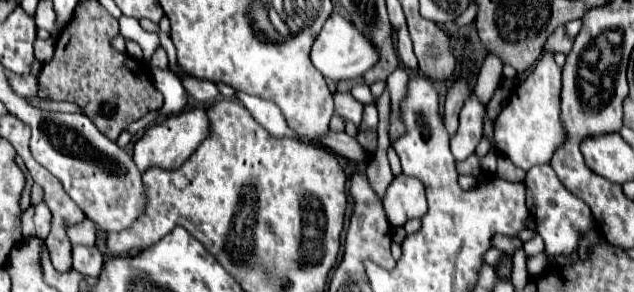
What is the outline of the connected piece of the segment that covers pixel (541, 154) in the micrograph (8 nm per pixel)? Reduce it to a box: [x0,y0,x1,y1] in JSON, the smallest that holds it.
[494,55,566,171]

